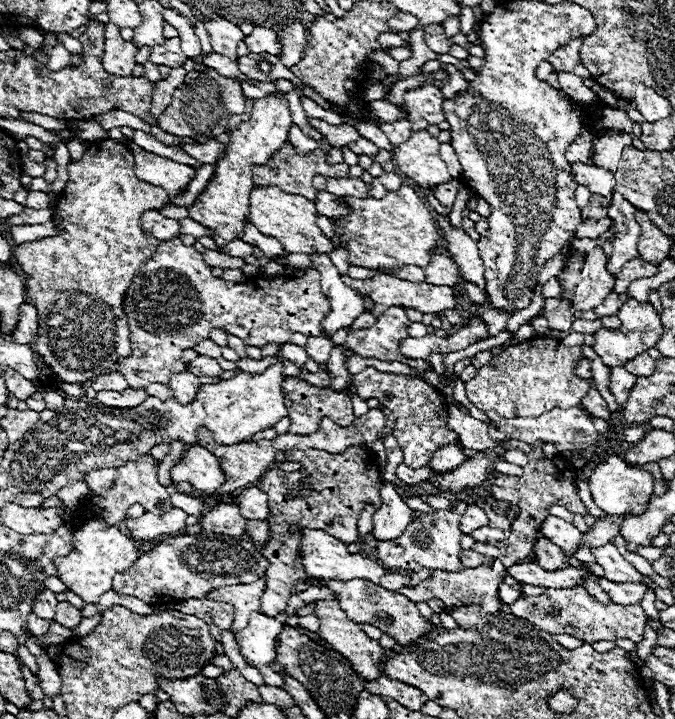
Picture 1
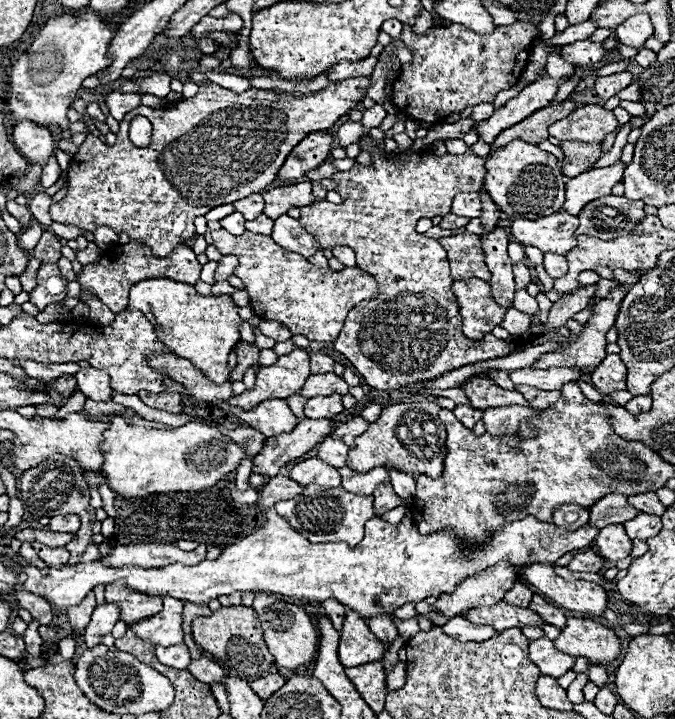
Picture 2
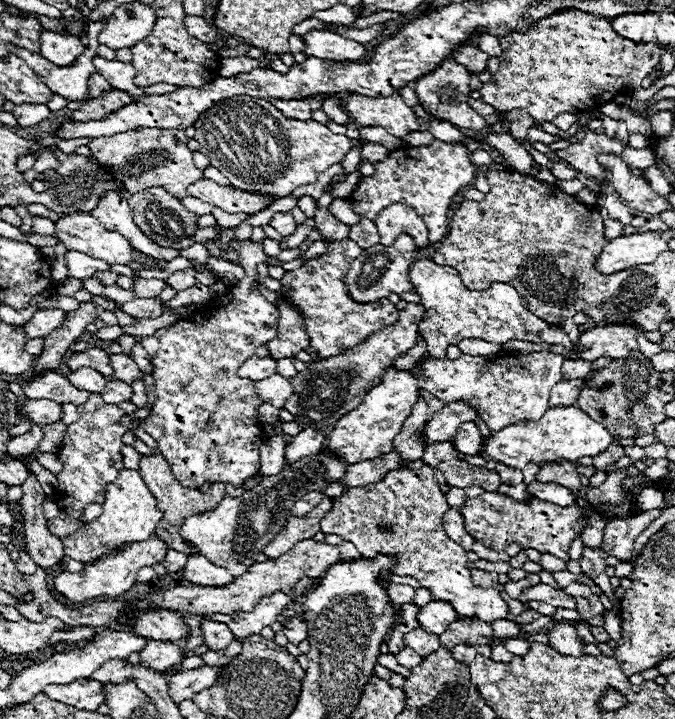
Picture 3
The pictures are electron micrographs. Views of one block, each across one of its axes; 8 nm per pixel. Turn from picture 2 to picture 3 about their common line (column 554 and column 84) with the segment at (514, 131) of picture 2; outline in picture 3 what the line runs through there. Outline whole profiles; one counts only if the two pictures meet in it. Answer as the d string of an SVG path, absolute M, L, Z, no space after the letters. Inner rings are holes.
M108 90L104 92L102 96L98 98L92 98L88 100L82 108L74 110L72 112L72 120L76 122L88 122L88 120L100 120L100 118L106 118L108 114L116 112L118 108L126 106L134 102L132 96L128 96L128 92L120 92L120 90Z

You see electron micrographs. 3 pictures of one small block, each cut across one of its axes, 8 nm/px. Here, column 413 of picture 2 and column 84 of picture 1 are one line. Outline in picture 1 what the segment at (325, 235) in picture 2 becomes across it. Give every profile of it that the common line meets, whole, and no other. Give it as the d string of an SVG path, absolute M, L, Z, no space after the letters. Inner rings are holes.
M110 138L92 142L80 162L68 164L68 172L68 184L56 198L52 212L52 222L62 234L14 246L12 258L26 274L26 294L38 310L34 350L40 362L44 362L62 382L84 384L96 380L100 372L112 372L122 358L130 356L130 332L122 308L124 292L128 290L132 276L140 272L140 264L148 260L160 244L140 228L140 216L150 208L164 208L168 204L168 194L166 190L154 190L152 184L140 180L134 174L134 156L130 148Z

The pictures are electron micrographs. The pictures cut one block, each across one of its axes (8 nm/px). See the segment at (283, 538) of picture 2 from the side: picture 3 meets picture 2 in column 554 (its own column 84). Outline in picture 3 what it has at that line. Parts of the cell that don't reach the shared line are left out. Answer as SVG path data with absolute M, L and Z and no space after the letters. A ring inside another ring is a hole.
M122 470L116 478L116 482L106 486L106 498L104 498L104 512L100 518L96 518L90 524L80 526L70 536L60 538L64 544L64 554L78 560L78 562L90 562L94 558L100 558L110 548L122 544L122 542L142 542L148 540L156 528L156 524L162 520L162 512L156 506L156 498L142 482L138 470Z

